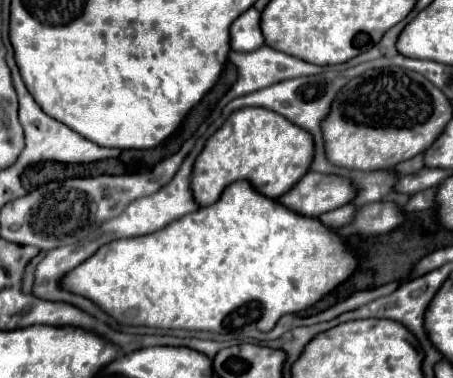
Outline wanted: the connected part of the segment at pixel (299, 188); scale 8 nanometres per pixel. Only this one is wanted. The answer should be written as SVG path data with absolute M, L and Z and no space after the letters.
M309 171L289 193L279 197L279 201L295 213L319 217L331 209L351 203L355 195L351 179Z

